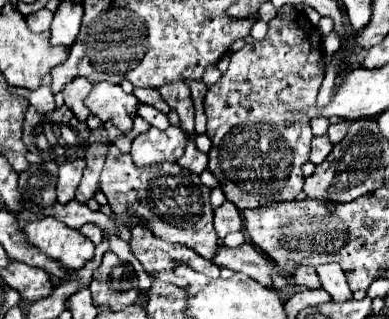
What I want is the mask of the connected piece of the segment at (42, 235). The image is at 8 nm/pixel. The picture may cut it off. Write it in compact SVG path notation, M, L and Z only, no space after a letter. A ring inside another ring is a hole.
M55 217L37 219L23 227L27 241L39 247L43 253L55 257L69 269L81 269L87 261L93 259L95 245L81 231L55 221Z

